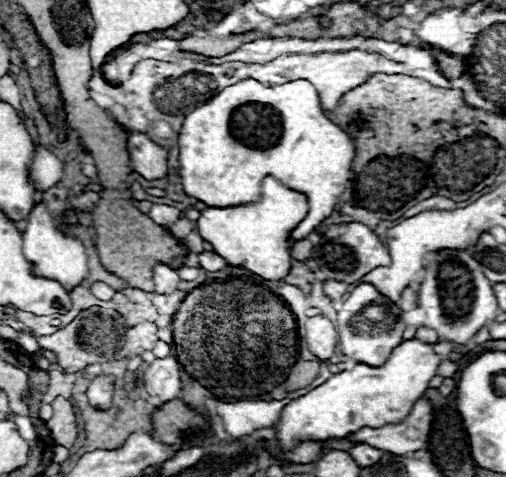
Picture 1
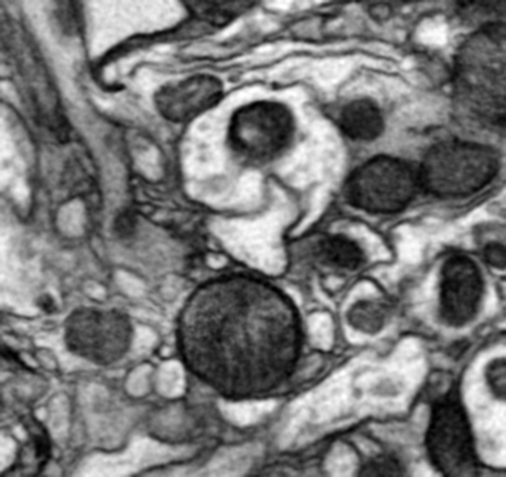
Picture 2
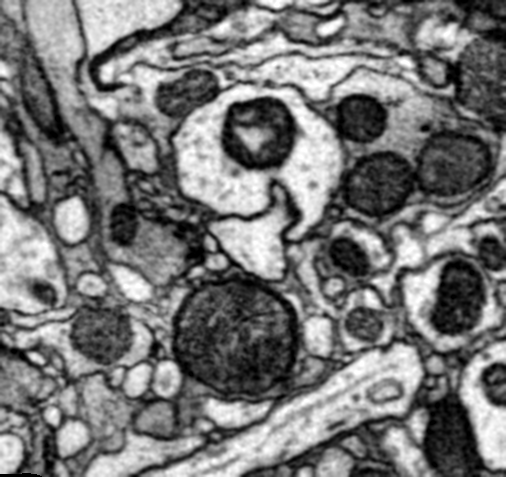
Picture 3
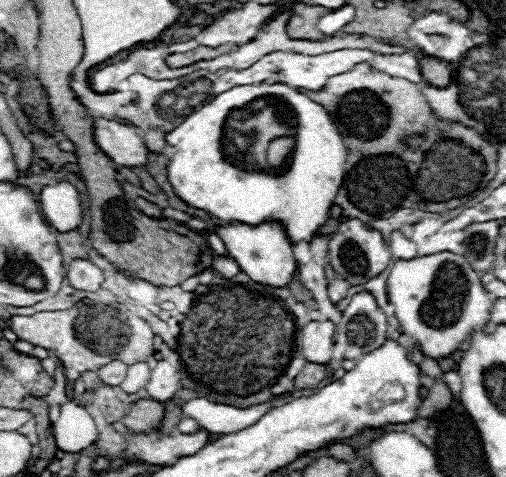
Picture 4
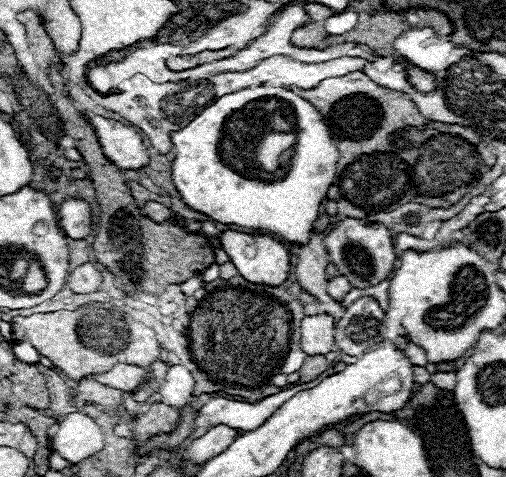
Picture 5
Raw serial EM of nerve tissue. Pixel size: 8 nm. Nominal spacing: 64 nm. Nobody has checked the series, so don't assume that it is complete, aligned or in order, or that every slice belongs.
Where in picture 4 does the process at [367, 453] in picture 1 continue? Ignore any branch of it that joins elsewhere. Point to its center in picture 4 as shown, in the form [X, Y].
[337, 451]

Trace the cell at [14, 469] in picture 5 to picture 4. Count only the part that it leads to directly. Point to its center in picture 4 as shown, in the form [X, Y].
[7, 454]

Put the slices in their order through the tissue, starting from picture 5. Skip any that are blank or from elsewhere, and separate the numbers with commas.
5, 4, 3, 2, 1

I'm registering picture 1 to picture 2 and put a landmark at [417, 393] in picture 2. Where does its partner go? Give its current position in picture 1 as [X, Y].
[415, 398]

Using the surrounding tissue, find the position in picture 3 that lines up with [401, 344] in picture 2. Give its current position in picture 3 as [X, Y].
[399, 351]

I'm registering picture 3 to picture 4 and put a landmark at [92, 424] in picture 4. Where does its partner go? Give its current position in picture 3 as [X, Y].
[93, 429]

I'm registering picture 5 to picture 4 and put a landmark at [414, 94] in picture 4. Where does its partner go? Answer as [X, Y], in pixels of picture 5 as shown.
[409, 95]

